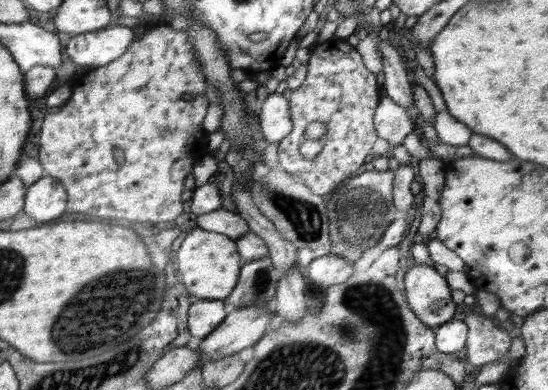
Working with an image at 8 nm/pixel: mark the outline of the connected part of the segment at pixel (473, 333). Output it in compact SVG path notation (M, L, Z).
M473 309L463 319L468 327L466 350L468 364L481 367L484 364L506 357L512 338L499 330L492 319Z

